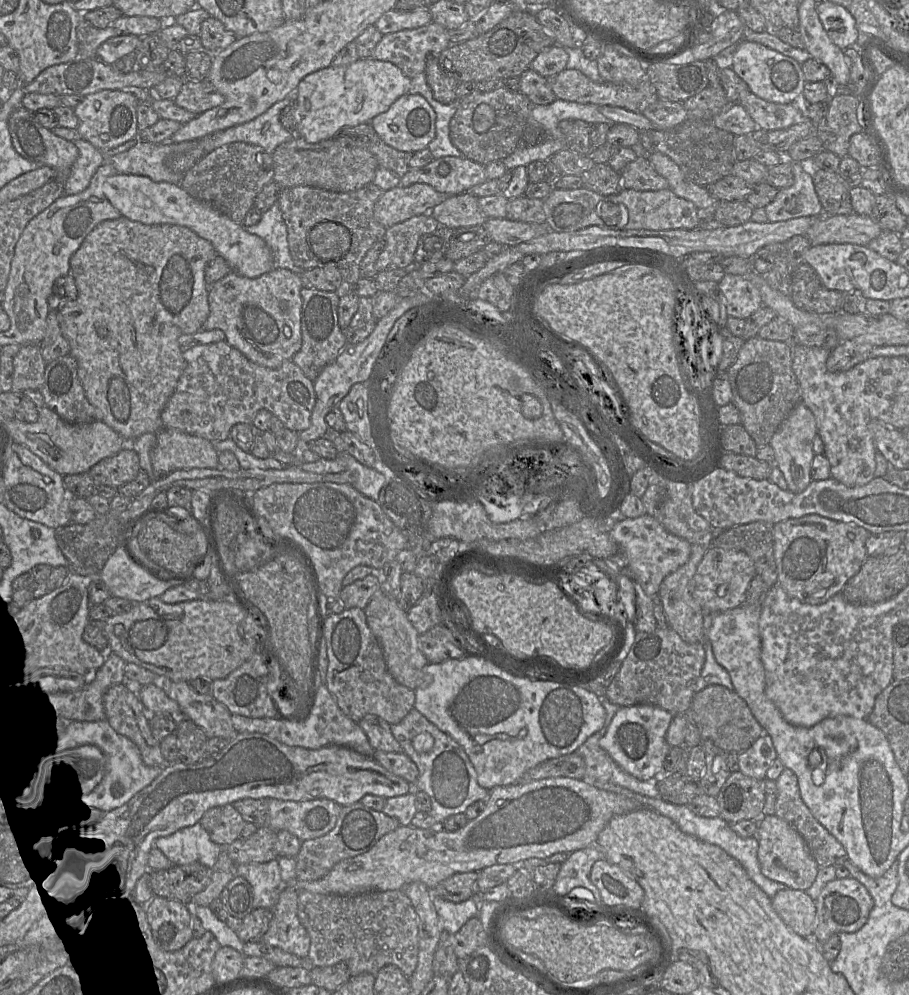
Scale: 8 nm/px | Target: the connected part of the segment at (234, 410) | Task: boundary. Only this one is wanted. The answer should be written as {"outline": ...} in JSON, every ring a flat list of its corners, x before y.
{"outline":[[226,341,212,344,198,344,183,352,186,368,182,373,173,395,161,413,163,428,173,428,203,437,211,442,229,438,231,428,240,423,252,424,261,409,278,417,284,426,295,432,302,432,311,425,311,415,316,404,314,382,292,360,285,361,279,368,270,369,248,360,241,352]]}

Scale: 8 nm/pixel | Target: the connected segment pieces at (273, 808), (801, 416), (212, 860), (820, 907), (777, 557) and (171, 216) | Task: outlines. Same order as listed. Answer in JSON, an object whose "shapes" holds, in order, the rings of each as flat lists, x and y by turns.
{"shapes":[[[269,799,266,826,278,832,287,830,301,841,327,834,336,825,342,810,329,799,283,801]],[[800,401,773,435,770,445,774,450,775,465,782,472,788,490,795,494,803,492,812,481,811,464,814,458,813,441,817,434,816,419,812,411]],[[198,822,169,836,155,839,151,849,160,850,173,865,199,862,212,869,226,847,214,843,210,833]],[[852,877,829,881,818,898,816,904,816,928,813,939,818,945,825,943,833,934,841,932,854,933,868,920,874,901,863,884]],[[817,514,790,518,773,526,773,554,777,583,791,598,819,605,841,592,866,558,865,542,871,535,863,527,831,520]],[[117,173,106,179,102,191,111,205,131,221,145,225,174,224,189,228,209,241,217,255,224,258,231,270,241,276,257,278,274,269,273,254,262,238,246,232,242,224,191,197,180,185,154,182,146,176]]]}

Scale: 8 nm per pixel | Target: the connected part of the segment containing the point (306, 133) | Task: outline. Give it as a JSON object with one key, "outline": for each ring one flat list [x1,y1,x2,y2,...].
{"outline":[[372,57,360,58,344,66,330,65,310,73,299,82,295,91,296,128,294,134,314,144,333,138,343,127,371,123,375,116,386,112,399,97,409,93,410,83,411,79,404,75,396,65]]}

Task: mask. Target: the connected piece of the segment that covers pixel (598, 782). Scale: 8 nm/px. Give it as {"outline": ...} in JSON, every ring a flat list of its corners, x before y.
{"outline":[[606,697,599,698,601,698,601,703,606,711,604,725,574,751,578,753,585,762,586,771,582,780,599,789,603,789,603,785,605,784,615,784,641,795,658,797,658,777,652,777,644,781,635,778,623,770,611,756,600,747,599,740,605,735,620,706,613,704]]}

